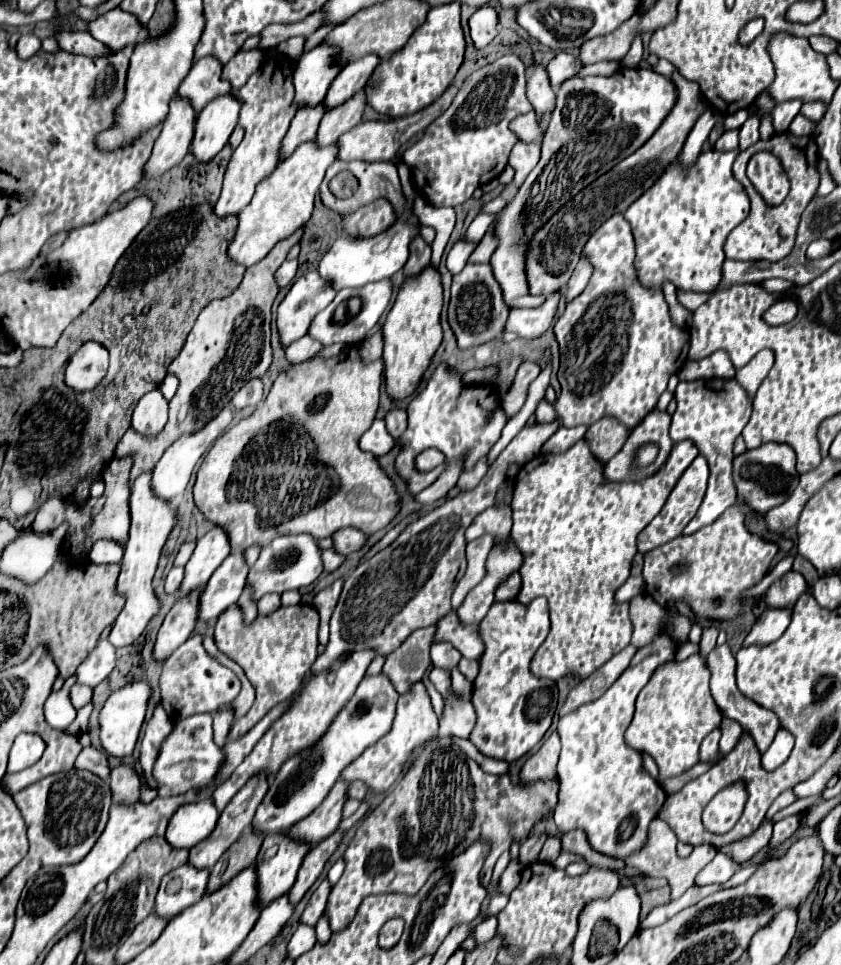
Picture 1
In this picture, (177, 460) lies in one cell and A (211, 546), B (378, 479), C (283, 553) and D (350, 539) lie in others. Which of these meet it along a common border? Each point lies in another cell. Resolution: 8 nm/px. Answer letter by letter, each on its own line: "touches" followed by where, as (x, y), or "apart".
A: apart
B: touches (215, 440)
C: apart
D: apart

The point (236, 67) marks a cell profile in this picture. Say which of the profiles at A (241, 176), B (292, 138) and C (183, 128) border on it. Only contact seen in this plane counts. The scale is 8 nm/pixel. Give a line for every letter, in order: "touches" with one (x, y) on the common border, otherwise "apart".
A: touches (252, 73)
B: apart
C: apart

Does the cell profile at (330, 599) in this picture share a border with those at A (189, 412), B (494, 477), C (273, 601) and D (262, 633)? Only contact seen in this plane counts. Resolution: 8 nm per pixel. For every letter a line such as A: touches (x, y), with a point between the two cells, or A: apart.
A: apart
B: touches (333, 610)
C: apart
D: touches (318, 621)

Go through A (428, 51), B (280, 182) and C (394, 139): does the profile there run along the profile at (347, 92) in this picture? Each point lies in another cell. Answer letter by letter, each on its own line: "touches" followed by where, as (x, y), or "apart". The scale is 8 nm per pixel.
A: touches (374, 71)
B: apart
C: apart

